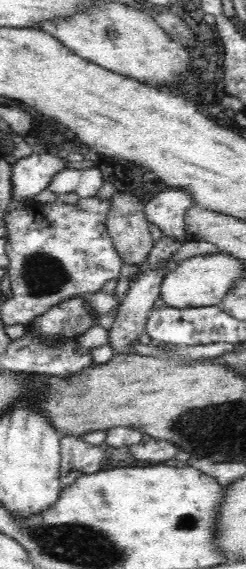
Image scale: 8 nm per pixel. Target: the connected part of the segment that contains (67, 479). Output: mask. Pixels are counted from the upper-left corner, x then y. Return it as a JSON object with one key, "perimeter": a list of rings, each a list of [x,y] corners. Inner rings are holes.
{"perimeter":[[[62,438],[59,440],[60,466],[59,485],[60,493],[68,490],[76,480],[80,480],[86,474],[98,471],[100,464],[106,460],[105,451],[109,447],[106,441],[100,445],[91,445],[84,439]]]}

